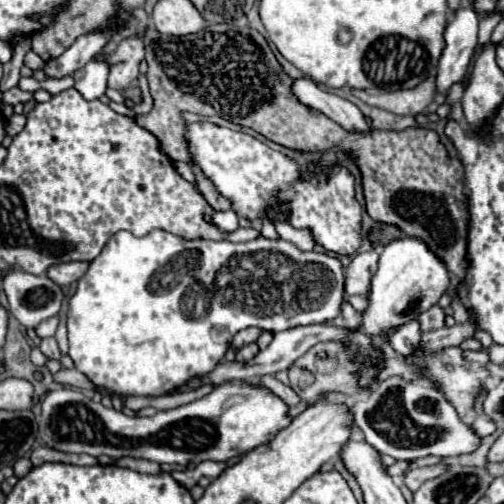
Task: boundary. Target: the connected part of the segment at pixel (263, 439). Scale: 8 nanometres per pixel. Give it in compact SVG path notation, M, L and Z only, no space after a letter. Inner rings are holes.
M224 383L198 401L176 409L158 411L154 417L126 417L124 413L88 399L78 389L50 391L42 403L40 437L52 449L66 453L88 453L120 457L142 457L156 463L188 465L206 459L228 461L254 447L268 443L292 419L286 415L288 405L270 389L248 383Z

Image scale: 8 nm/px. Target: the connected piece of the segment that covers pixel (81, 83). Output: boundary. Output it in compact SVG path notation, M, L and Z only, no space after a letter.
M92 59L90 63L86 63L86 67L82 67L74 73L74 81L76 81L74 89L80 91L82 97L88 101L98 99L106 91L108 73L110 73L110 63L106 63L102 59L100 61Z

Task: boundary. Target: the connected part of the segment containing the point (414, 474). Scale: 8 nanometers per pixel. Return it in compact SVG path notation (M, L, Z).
M438 463L438 465L434 465L434 467L412 469L412 471L408 471L408 473L404 475L404 483L406 483L406 487L414 493L414 491L418 491L418 487L420 487L424 481L438 477L438 475L442 475L444 471L448 471L448 465L444 465L444 463Z

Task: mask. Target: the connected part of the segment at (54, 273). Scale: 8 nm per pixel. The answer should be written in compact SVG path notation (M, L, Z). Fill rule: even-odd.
M74 261L74 263L60 263L60 265L54 265L50 267L50 271L46 273L50 279L54 279L54 283L66 287L66 285L72 285L76 281L80 281L84 277L84 273L88 271L88 265L86 261Z

